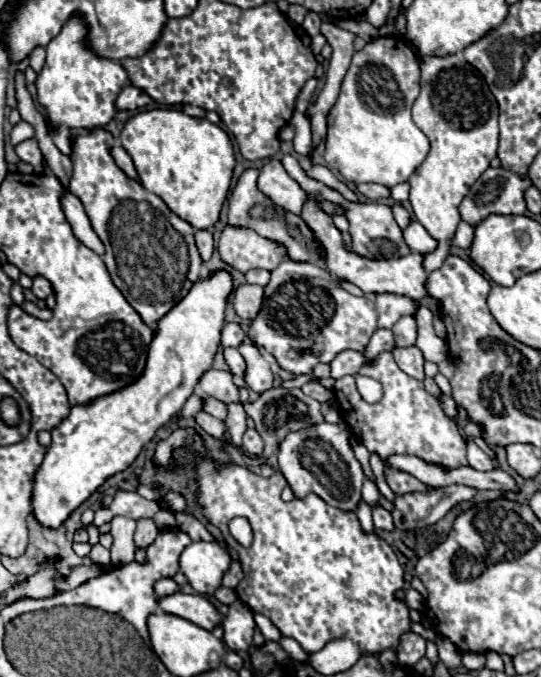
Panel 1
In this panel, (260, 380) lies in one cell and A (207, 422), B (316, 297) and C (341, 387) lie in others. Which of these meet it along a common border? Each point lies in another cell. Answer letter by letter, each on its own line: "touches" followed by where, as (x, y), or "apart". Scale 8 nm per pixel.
A: apart
B: touches (253, 342)
C: apart

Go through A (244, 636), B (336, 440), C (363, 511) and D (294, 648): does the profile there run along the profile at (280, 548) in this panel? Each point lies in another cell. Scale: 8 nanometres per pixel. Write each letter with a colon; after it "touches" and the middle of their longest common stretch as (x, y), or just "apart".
A: touches (247, 605)
B: touches (325, 502)
C: touches (360, 525)
D: touches (298, 643)

